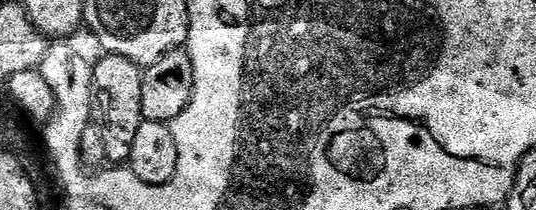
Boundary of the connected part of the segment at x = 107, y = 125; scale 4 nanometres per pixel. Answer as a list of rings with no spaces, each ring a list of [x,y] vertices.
[[[113,53],[101,56],[101,61],[98,60],[92,66],[92,103],[94,106],[94,124],[102,131],[102,139],[106,146],[106,158],[112,163],[127,163],[130,159],[130,151],[134,151],[134,139],[138,135],[138,127],[143,123],[144,116],[142,115],[142,79],[144,78],[141,66],[134,64],[130,59],[119,57]]]

